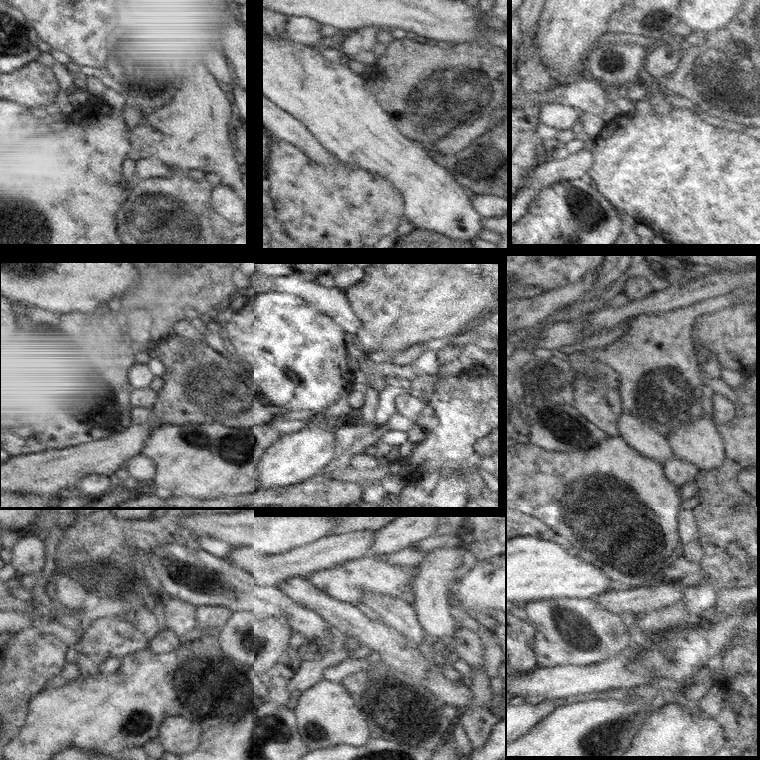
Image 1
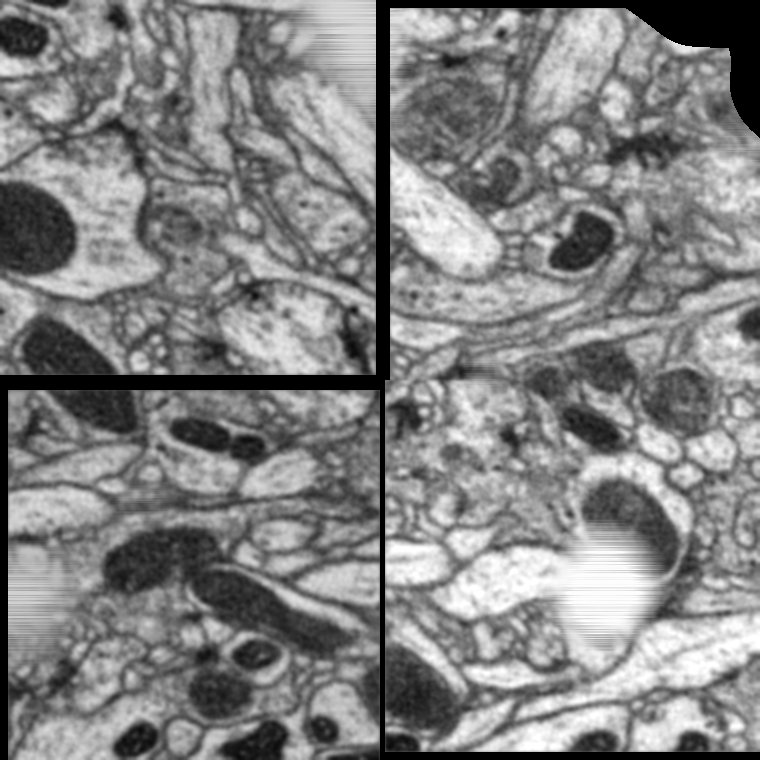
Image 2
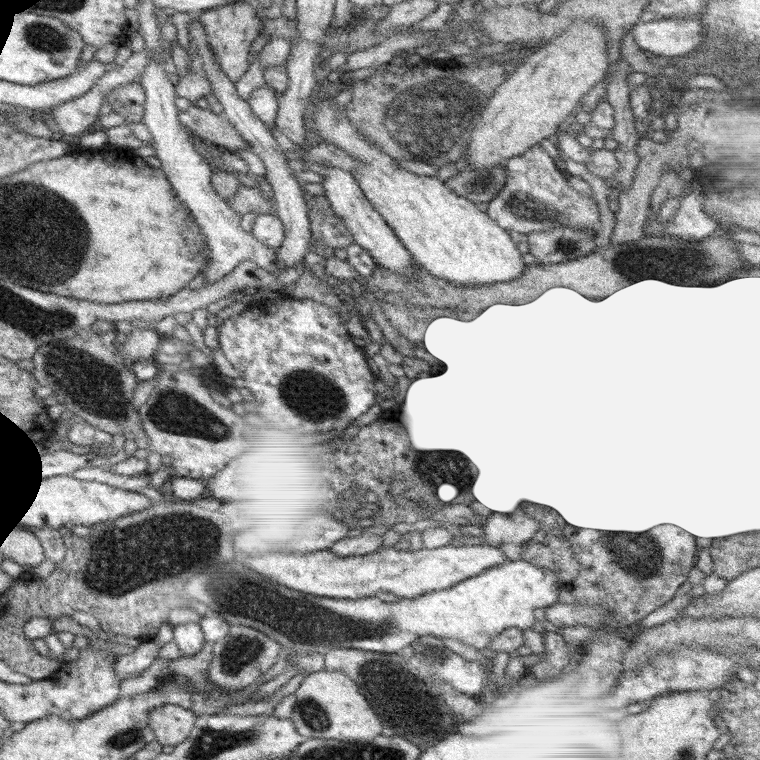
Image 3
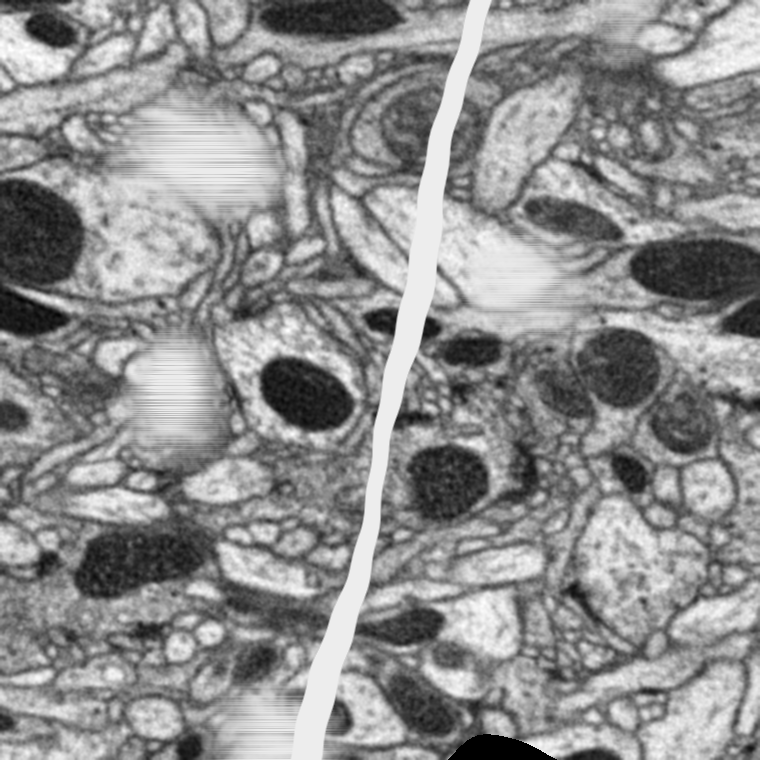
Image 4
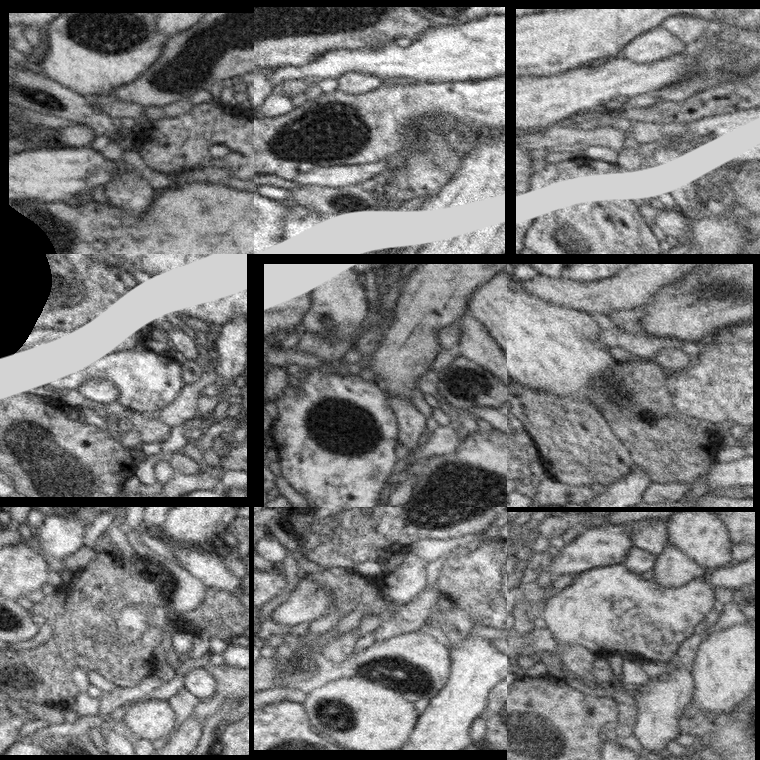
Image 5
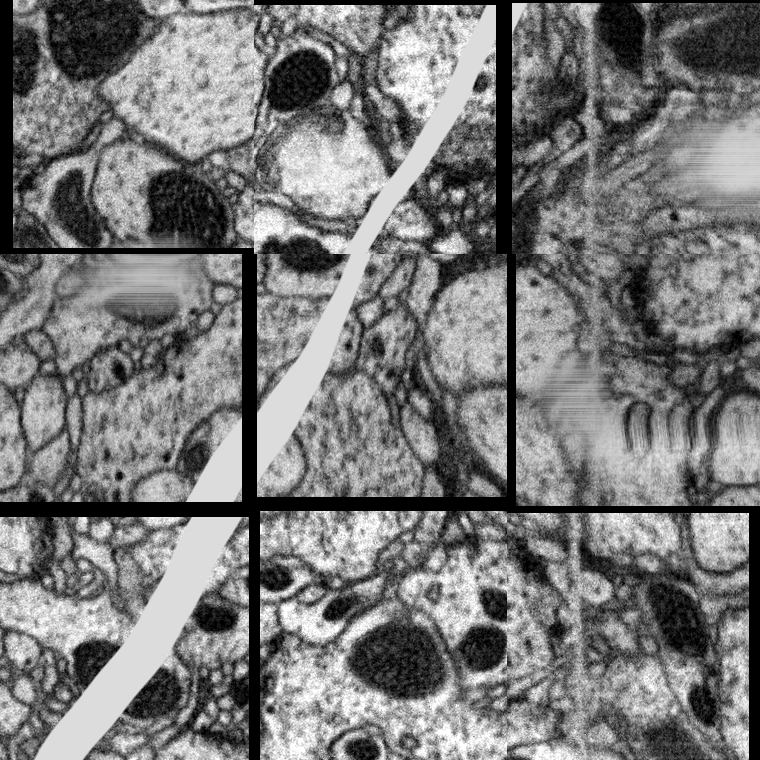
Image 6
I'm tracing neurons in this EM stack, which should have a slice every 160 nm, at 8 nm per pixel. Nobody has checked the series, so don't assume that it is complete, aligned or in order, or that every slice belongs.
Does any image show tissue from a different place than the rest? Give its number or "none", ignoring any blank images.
6

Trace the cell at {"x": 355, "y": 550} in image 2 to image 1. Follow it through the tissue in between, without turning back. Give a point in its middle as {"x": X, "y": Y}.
{"x": 411, "y": 527}

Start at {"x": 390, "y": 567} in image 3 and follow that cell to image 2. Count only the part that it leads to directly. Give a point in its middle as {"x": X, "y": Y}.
{"x": 396, "y": 562}

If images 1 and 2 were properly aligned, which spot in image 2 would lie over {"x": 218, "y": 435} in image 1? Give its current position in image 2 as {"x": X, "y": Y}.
{"x": 226, "y": 435}

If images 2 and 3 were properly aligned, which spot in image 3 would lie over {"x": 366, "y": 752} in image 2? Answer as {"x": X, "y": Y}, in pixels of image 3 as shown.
{"x": 358, "y": 742}

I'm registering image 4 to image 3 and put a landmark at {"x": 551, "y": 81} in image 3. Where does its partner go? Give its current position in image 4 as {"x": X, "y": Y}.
{"x": 561, "y": 83}

